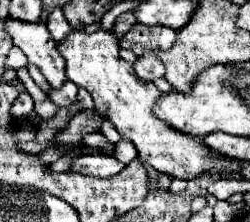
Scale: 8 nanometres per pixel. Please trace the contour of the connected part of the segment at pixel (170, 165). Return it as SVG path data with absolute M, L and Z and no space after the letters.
M83 28L73 30L69 38L59 44L59 52L67 62L67 78L93 96L95 110L105 114L121 138L129 140L137 148L141 162L147 162L151 168L179 180L195 180L209 176L215 168L221 168L219 156L215 156L203 140L173 130L153 114L153 106L161 92L155 84L141 82L133 70L133 64L119 56L119 42L113 32L97 30L87 34Z

